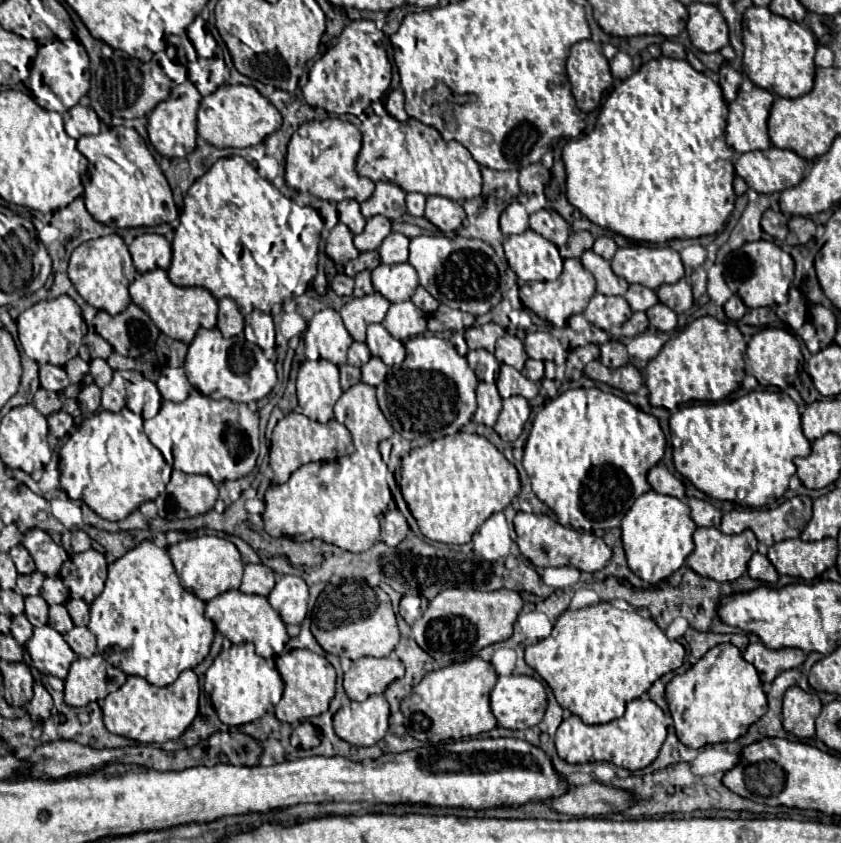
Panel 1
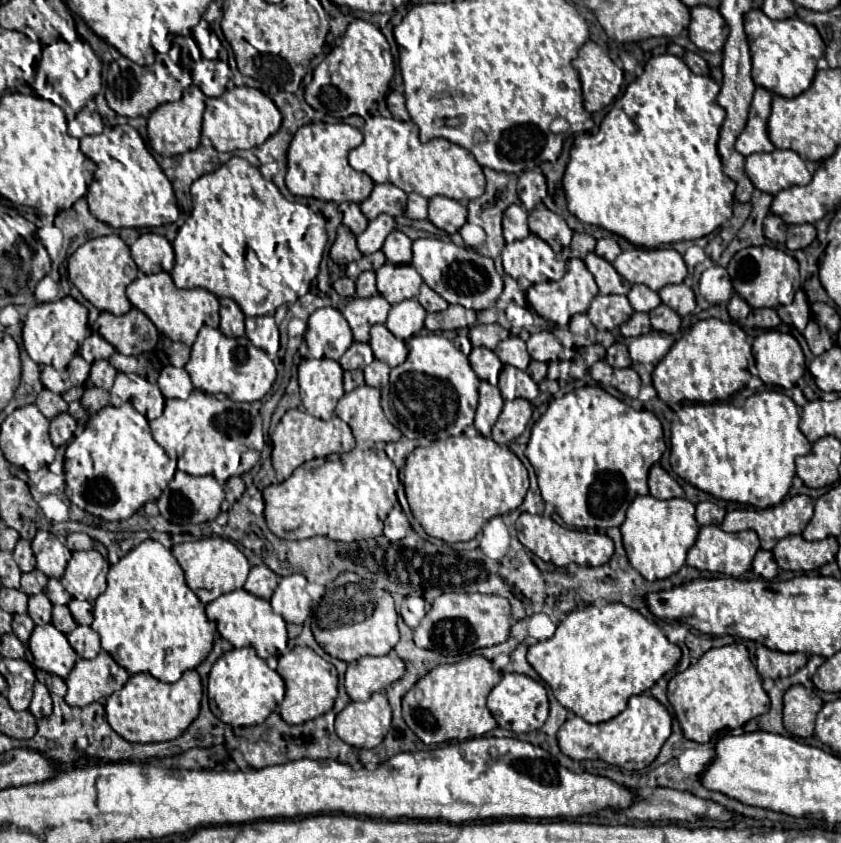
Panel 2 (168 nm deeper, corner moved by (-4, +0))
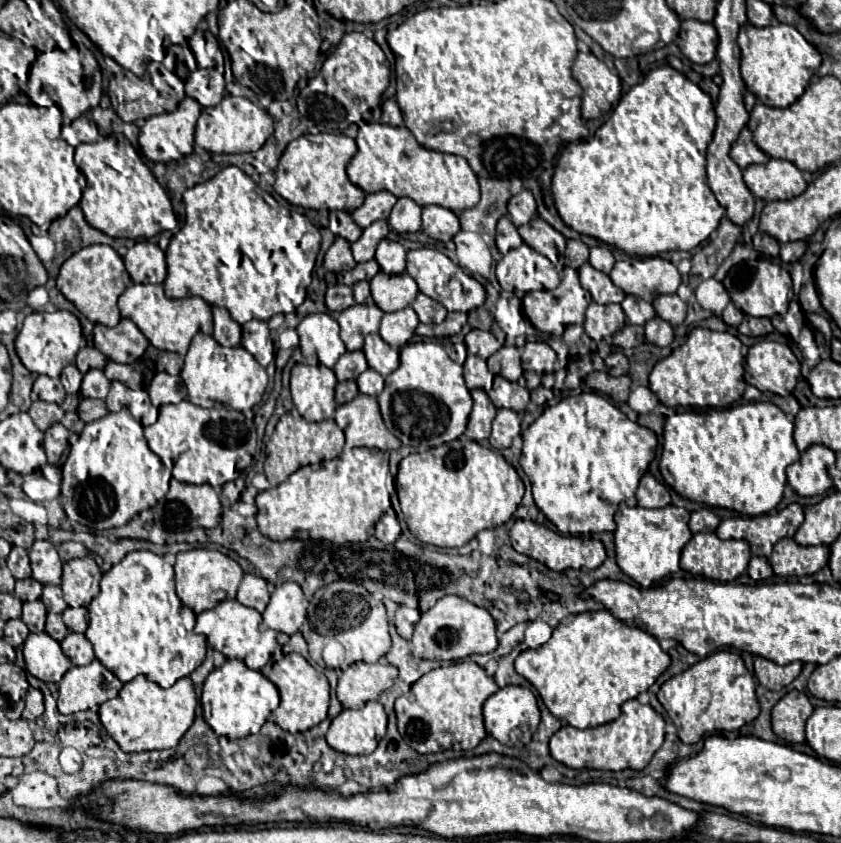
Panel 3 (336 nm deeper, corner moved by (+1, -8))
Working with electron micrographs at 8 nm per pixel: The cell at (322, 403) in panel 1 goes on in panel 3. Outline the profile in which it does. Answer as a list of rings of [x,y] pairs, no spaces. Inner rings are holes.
[[[296,364],[292,368],[290,378],[290,390],[292,400],[300,416],[308,422],[322,422],[326,418],[332,418],[336,410],[334,400],[334,388],[336,388],[336,376],[330,368],[318,364]]]

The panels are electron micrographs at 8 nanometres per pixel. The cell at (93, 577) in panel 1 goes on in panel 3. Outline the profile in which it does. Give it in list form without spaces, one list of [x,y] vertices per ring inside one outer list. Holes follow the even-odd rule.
[[[90,556],[66,562],[62,574],[62,592],[66,604],[72,608],[78,606],[86,608],[90,600],[100,592],[98,588],[100,578],[102,578],[102,570]]]

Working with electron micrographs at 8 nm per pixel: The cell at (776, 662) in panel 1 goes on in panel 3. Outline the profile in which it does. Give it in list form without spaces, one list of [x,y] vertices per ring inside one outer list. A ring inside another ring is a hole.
[[[760,656],[754,658],[754,674],[756,674],[760,686],[764,686],[768,690],[782,690],[784,686],[792,684],[792,680],[800,674],[800,670],[802,670],[802,662],[778,666]]]

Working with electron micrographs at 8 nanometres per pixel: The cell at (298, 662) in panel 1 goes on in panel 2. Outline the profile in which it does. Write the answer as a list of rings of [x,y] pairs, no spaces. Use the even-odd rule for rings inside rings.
[[[295,646],[291,652],[279,656],[277,672],[285,680],[285,698],[279,706],[279,714],[287,724],[303,724],[333,708],[337,698],[337,670],[307,646]]]

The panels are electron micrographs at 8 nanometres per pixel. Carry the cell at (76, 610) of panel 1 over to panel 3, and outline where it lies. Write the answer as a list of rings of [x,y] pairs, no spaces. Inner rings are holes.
[[[66,608],[62,612],[62,618],[70,632],[86,632],[86,628],[88,628],[88,610],[86,608]]]

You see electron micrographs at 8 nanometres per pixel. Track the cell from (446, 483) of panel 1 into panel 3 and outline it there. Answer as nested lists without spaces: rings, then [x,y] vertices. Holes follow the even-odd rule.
[[[458,438],[406,456],[398,468],[396,492],[404,520],[420,542],[460,548],[480,530],[506,524],[524,496],[524,484],[498,450]]]

